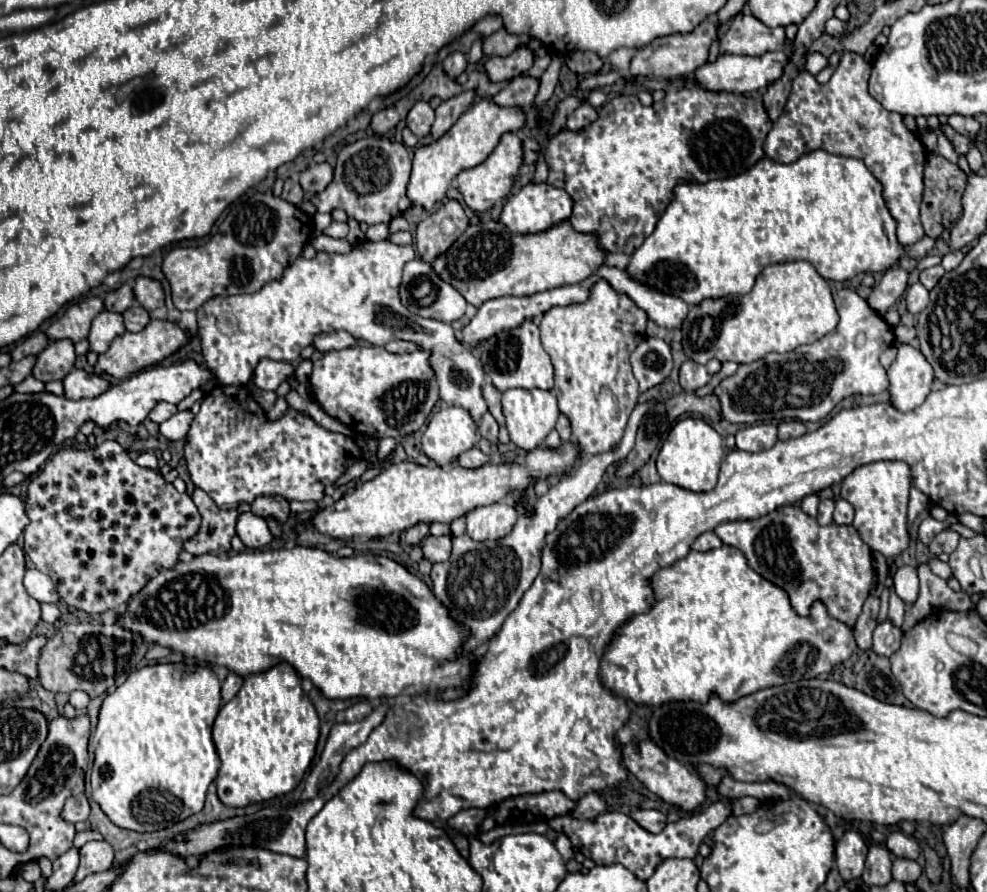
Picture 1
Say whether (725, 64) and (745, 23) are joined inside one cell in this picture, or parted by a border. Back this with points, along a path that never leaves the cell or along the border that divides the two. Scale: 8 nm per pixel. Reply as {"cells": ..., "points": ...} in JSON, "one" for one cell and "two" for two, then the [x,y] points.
{"cells":"two","points":[[720,53],[745,56],[760,56],[766,54],[768,51],[777,51],[785,48]]}

